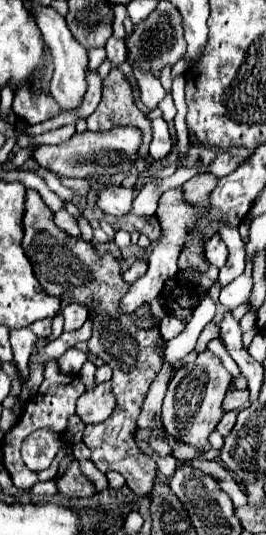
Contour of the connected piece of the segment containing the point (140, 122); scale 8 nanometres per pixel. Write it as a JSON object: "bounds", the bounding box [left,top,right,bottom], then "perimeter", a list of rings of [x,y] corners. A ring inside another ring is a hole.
{"bounds":[87,69,151,157],"perimeter":[[[111,69],[103,79],[103,99],[99,107],[87,117],[87,129],[113,129],[117,125],[137,127],[143,135],[143,145],[139,147],[139,157],[149,157],[151,143],[151,121],[135,107],[131,97],[131,85],[121,69]]]}

